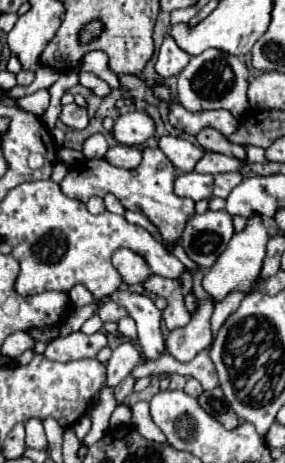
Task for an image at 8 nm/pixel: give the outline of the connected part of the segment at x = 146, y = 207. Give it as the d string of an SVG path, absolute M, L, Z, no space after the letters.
M146 148L144 158L138 168L134 170L122 170L116 166L110 166L106 160L84 160L78 166L72 166L68 170L68 176L62 180L62 192L68 198L76 198L80 202L86 202L90 196L106 196L114 194L126 210L134 210L140 214L146 214L160 230L164 238L164 246L172 248L172 244L182 236L182 230L186 222L194 216L194 200L180 198L174 194L174 166L164 156L160 148Z

